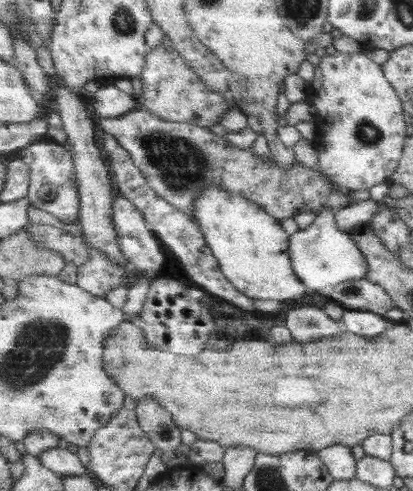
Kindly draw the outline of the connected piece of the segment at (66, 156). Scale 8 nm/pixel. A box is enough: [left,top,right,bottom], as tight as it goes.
[21,141,80,225]

